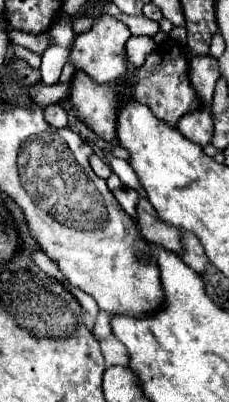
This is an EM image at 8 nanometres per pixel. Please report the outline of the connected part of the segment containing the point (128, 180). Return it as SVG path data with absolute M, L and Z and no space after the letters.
M105 151L105 159L107 159L109 167L113 169L113 173L119 175L119 179L121 179L123 185L127 185L127 187L131 187L131 189L139 189L139 187L141 187L141 185L139 185L139 179L137 179L137 173L133 171L133 167L131 167L127 161L117 159L117 157L113 157L113 155L107 153L107 151Z

